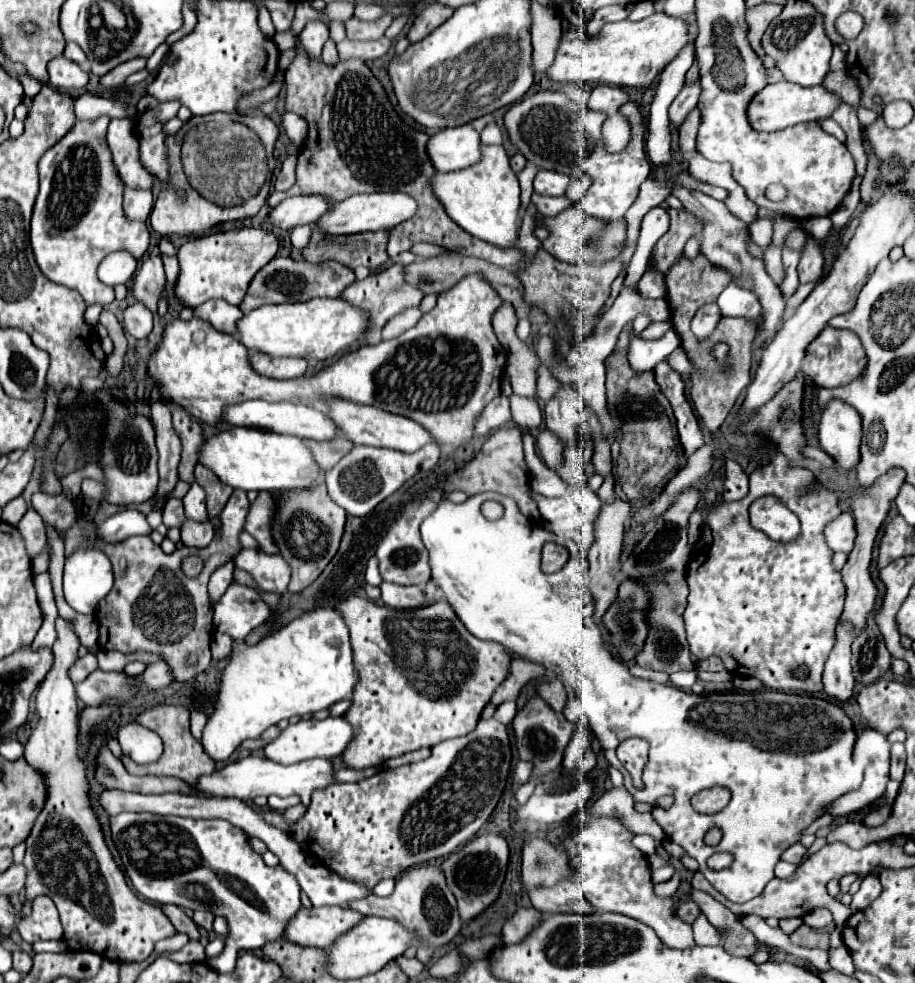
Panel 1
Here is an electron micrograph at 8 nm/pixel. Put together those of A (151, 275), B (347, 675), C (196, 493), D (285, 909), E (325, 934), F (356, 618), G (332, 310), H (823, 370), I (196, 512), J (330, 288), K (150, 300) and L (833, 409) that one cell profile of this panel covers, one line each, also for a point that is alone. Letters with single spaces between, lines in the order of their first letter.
A K
B
C I
D
E
F
G
H
J
L

